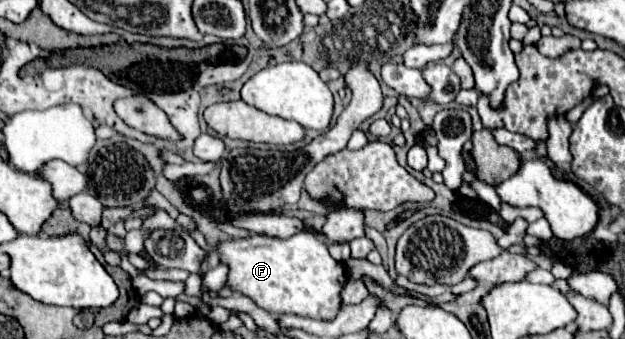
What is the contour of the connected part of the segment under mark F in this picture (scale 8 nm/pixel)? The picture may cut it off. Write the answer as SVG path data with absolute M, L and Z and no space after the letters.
M300 231L288 239L268 237L268 235L250 235L246 239L224 241L224 243L220 243L218 251L220 251L220 261L230 267L228 287L244 293L246 297L250 297L258 307L266 309L268 313L272 313L272 315L294 313L300 317L322 319L322 321L332 321L336 317L340 303L342 303L340 293L346 283L346 267L340 261L330 257L328 247L318 233Z

